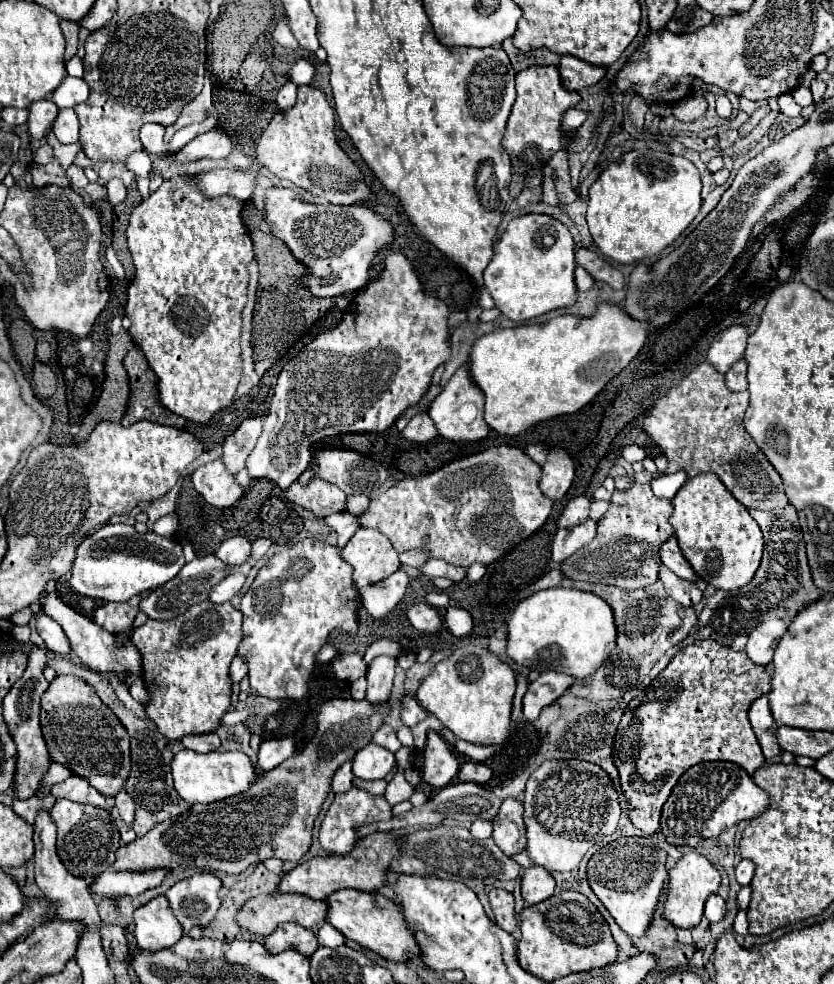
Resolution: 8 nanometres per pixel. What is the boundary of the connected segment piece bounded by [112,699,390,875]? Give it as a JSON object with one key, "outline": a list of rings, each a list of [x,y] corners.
{"outline":[[[330,699],[320,707],[318,713],[318,729],[312,741],[294,757],[290,757],[282,767],[276,767],[274,771],[268,771],[258,779],[258,783],[246,791],[246,795],[234,795],[230,799],[222,799],[218,803],[196,803],[186,813],[182,813],[178,819],[168,819],[158,823],[152,831],[148,831],[144,837],[134,839],[128,845],[122,845],[118,849],[114,869],[116,871],[138,871],[146,867],[174,867],[174,869],[188,869],[194,867],[198,871],[208,873],[228,873],[238,875],[246,871],[250,865],[262,863],[270,857],[282,859],[282,861],[300,861],[302,855],[310,849],[312,841],[312,825],[314,819],[326,799],[326,793],[330,789],[332,777],[336,769],[352,759],[358,749],[366,747],[372,741],[374,731],[382,727],[390,711],[390,703],[366,703],[366,699]]]}

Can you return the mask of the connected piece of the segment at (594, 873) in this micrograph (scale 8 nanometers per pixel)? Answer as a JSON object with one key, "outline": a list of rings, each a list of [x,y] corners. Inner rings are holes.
{"outline":[[[622,837],[596,851],[588,861],[588,883],[592,891],[630,937],[646,935],[652,923],[656,903],[668,879],[666,859],[666,851],[654,847],[650,837]],[[640,861],[646,861],[646,865],[640,865]]]}

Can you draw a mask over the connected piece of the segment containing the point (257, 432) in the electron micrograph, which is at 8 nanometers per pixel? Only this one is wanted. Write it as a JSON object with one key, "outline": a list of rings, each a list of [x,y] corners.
{"outline":[[[252,417],[242,421],[242,425],[230,437],[226,437],[222,461],[226,463],[226,467],[230,467],[230,471],[234,471],[234,475],[240,469],[244,469],[244,463],[250,457],[250,451],[256,447],[260,435],[262,435],[262,419]]]}

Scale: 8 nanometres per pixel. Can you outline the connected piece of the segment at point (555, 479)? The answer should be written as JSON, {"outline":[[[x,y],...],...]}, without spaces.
{"outline":[[[560,447],[552,449],[548,453],[546,463],[542,465],[542,479],[540,479],[542,493],[552,501],[560,501],[568,493],[572,481],[574,481],[574,463],[570,455]]]}

